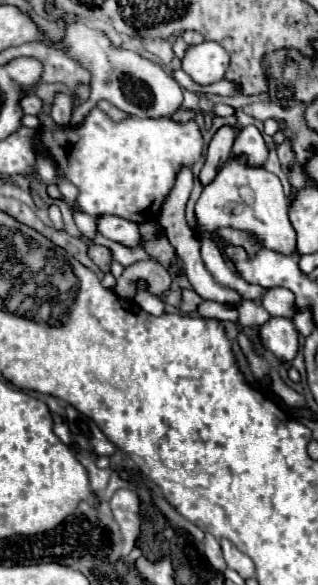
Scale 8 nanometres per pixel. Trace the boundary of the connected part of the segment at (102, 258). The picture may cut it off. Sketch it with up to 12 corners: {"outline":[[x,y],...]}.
{"outline":[[92,244],[88,256],[102,272],[110,270],[112,252]]}

